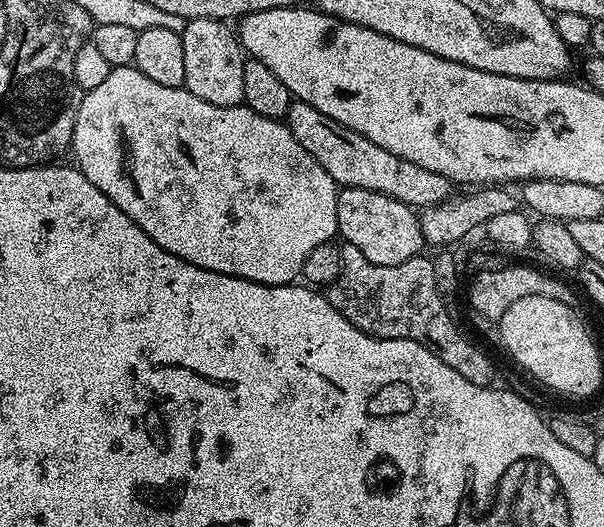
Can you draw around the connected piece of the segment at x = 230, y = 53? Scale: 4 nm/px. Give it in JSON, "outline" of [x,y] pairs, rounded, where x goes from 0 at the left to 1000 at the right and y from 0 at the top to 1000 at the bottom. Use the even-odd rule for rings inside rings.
{"outline":[[[325,34],[306,40],[300,65],[305,80],[306,167],[338,197],[382,205],[402,195],[409,108],[392,59],[371,38]]]}

